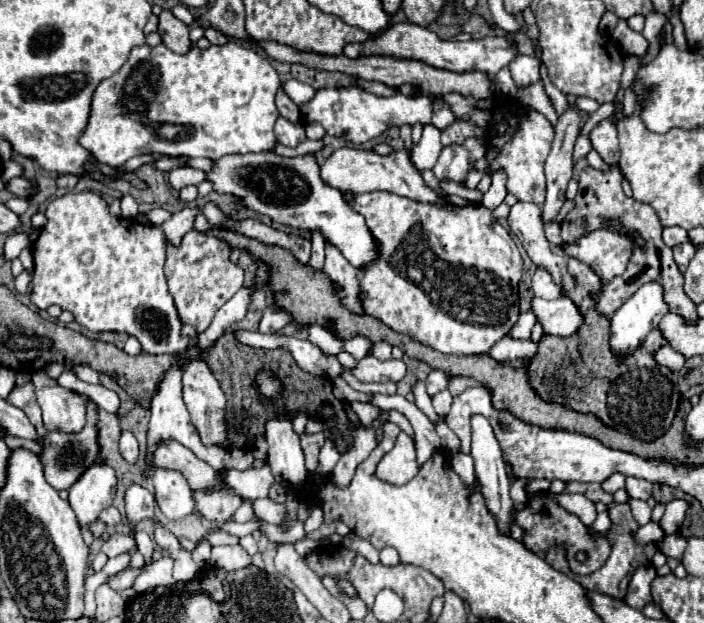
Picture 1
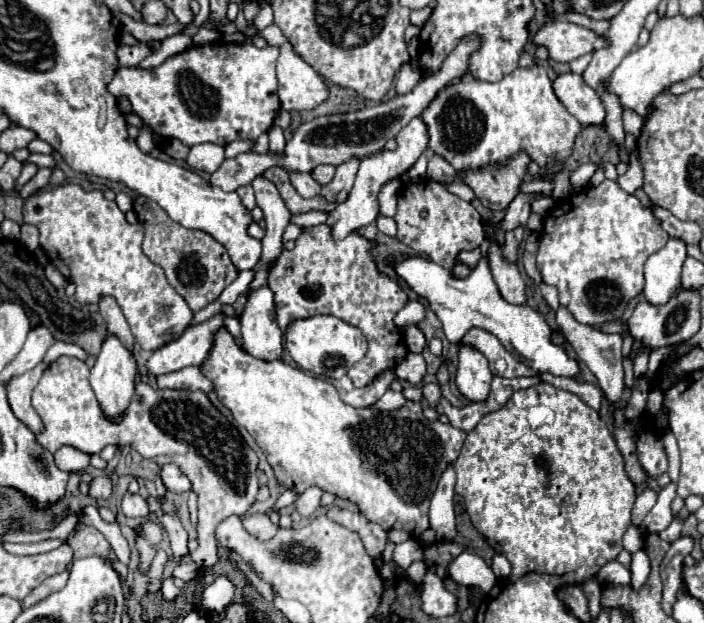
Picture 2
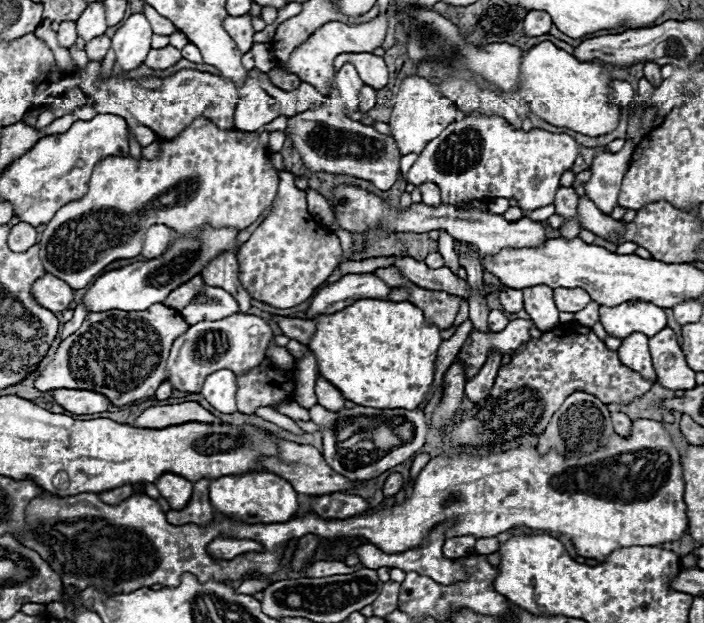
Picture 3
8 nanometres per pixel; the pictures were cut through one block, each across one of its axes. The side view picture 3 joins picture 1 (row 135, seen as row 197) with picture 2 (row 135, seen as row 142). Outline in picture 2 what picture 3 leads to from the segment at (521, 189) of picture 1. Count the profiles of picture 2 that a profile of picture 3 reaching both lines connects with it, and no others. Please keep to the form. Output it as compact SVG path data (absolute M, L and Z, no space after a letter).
M538 64L530 68L516 68L498 82L476 80L470 72L466 72L460 80L444 86L436 94L436 98L428 104L428 108L422 112L420 118L428 128L428 150L442 156L458 172L498 166L508 162L512 156L520 152L526 152L530 160L534 160L540 168L554 170L556 166L562 166L566 158L572 154L574 140L582 130L580 122L556 98L546 70Z

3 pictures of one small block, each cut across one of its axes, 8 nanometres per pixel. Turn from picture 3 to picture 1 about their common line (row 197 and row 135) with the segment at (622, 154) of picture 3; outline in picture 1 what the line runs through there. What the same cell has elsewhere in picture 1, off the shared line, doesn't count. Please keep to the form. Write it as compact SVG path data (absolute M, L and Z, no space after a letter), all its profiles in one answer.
M602 120L592 132L590 132L590 142L592 148L608 162L608 164L616 164L620 158L618 152L618 132L616 126L612 124L612 120Z

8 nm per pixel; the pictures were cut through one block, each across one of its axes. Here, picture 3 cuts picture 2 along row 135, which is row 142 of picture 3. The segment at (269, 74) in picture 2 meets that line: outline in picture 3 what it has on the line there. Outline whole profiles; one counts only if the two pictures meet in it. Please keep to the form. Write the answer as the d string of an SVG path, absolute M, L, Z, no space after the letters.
M198 116L192 124L188 124L176 138L168 140L160 140L160 154L152 160L146 160L146 158L132 158L132 156L126 156L126 158L120 158L120 156L108 156L104 160L100 160L92 172L92 178L90 178L90 190L86 196L82 196L80 200L72 202L72 204L66 204L64 208L60 208L56 212L56 216L46 224L46 230L42 232L42 240L40 240L40 260L46 268L48 274L54 274L56 278L64 280L66 284L70 284L74 290L78 288L84 288L88 286L98 274L102 274L102 270L112 264L114 260L120 260L120 258L136 258L140 252L142 252L142 238L146 234L146 230L154 224L166 224L170 226L172 230L176 230L178 234L186 236L186 234L192 234L194 230L202 230L206 226L212 226L212 228L236 228L236 230L244 230L248 228L250 224L254 224L264 212L266 208L272 204L272 200L276 198L276 192L278 192L278 170L272 166L270 162L270 156L272 152L268 148L264 148L258 140L260 132L244 132L244 130L236 130L236 128L218 128L212 120L204 118L204 116Z

